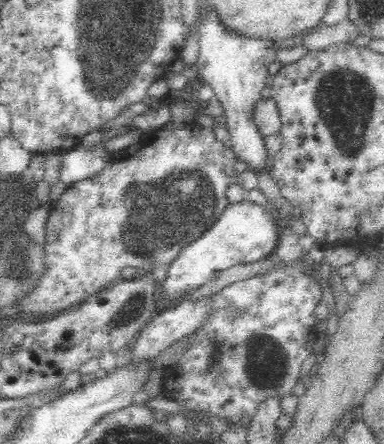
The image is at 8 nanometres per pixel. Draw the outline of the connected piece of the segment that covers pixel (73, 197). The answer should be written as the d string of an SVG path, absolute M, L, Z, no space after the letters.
M192 120L189 123L170 121L148 135L141 134L138 142L129 146L125 151L119 151L115 154L113 162L99 176L93 176L89 180L83 180L83 182L77 182L77 184L69 186L61 198L53 202L46 230L47 234L44 238L44 245L47 248L47 269L49 271L47 271L46 277L41 279L38 289L35 289L24 300L25 312L36 315L38 313L50 314L72 310L85 302L89 295L93 295L99 289L118 280L120 278L119 273L126 267L133 267L142 271L171 264L177 259L183 248L189 246L194 240L201 238L201 235L215 224L215 221L231 204L229 198L227 198L227 189L232 184L236 184L238 171L239 165L233 148L229 148L221 140L217 140L215 132L212 129L205 128L197 120Z

